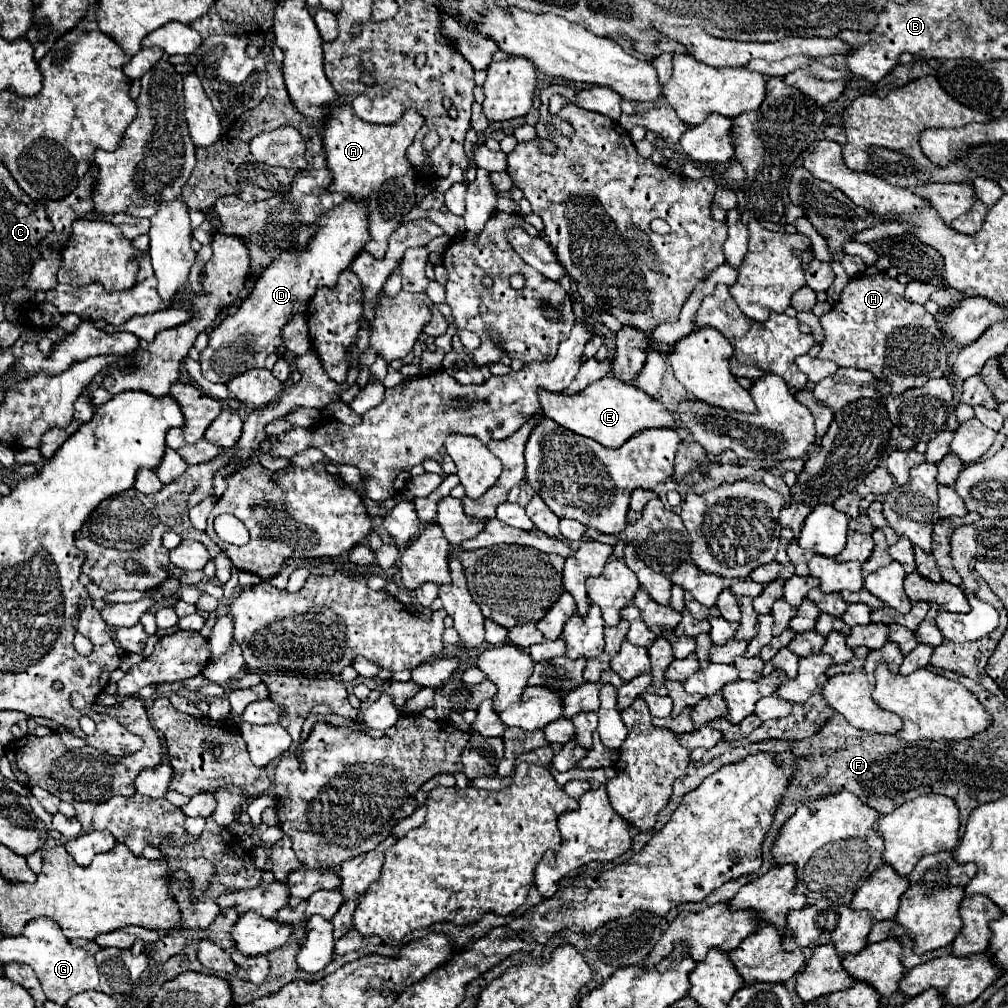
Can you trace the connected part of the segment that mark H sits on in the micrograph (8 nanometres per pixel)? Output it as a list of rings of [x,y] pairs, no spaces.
[[[861,274],[857,278],[851,278],[847,286],[841,292],[841,300],[819,318],[823,326],[823,348],[819,352],[821,360],[833,360],[839,366],[859,368],[871,372],[879,380],[879,398],[877,402],[885,402],[887,396],[899,396],[907,392],[909,388],[923,386],[933,376],[943,376],[947,372],[947,350],[945,350],[945,338],[941,336],[941,330],[937,328],[937,320],[921,306],[907,302],[903,298],[905,286],[899,284],[895,278],[881,274]]]

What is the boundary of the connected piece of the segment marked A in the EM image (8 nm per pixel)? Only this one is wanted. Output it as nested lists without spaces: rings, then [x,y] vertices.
[[[347,104],[335,106],[329,112],[329,122],[323,130],[327,166],[333,174],[333,184],[329,190],[345,192],[353,200],[369,198],[373,202],[373,224],[369,228],[371,240],[365,246],[365,252],[369,252],[373,258],[385,256],[389,236],[415,206],[417,174],[407,160],[407,148],[421,126],[421,114],[415,110],[405,110],[401,122],[393,124],[363,122]]]

